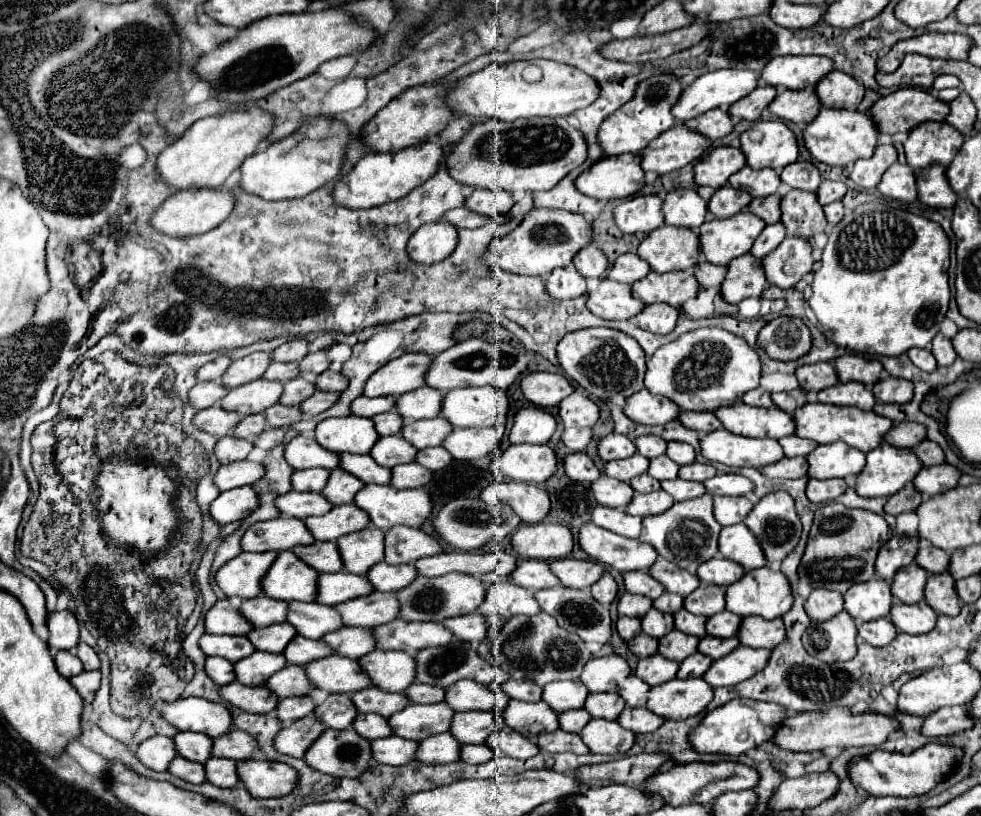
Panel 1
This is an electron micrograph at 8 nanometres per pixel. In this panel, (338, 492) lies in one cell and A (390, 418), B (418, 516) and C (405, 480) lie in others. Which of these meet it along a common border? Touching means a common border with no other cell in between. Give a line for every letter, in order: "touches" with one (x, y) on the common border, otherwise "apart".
A: apart
B: touches (356, 493)
C: apart

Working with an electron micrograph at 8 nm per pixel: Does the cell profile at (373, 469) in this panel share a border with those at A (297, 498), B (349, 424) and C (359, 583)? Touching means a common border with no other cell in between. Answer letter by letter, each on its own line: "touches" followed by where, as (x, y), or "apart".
A: apart
B: touches (353, 453)
C: apart

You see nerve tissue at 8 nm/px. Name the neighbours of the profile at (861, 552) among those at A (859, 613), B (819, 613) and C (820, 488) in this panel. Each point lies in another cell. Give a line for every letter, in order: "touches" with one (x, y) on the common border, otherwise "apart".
A: touches (858, 583)
B: touches (829, 590)
C: touches (825, 503)

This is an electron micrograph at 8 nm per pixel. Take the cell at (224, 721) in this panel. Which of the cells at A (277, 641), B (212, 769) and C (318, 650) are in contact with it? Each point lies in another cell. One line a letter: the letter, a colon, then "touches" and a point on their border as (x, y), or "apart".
A: apart
B: apart
C: apart

